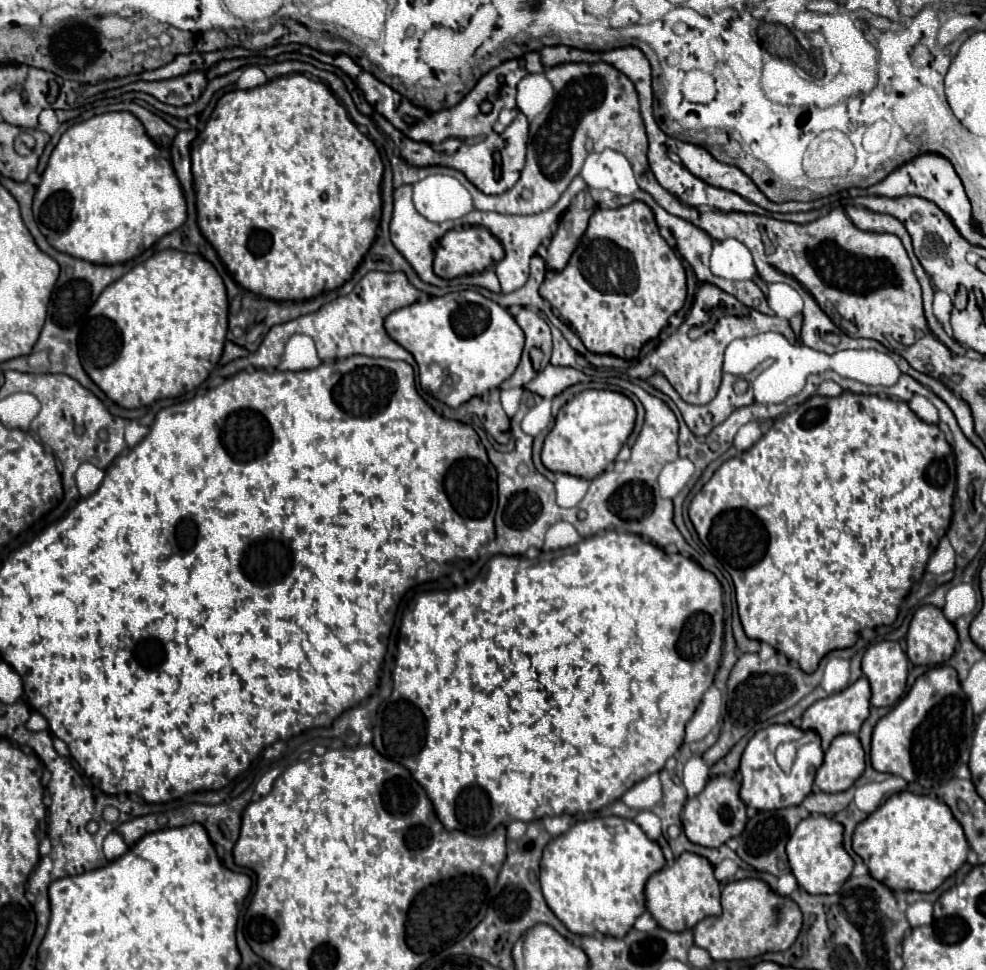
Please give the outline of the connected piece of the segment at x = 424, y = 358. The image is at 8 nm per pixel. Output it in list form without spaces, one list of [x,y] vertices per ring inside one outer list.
[[[474,290],[432,296],[426,302],[414,302],[406,308],[398,308],[386,318],[386,330],[416,358],[420,386],[424,392],[436,394],[444,384],[450,384],[450,408],[458,408],[472,396],[482,396],[498,388],[516,370],[524,348],[524,332],[512,318],[512,314]]]

